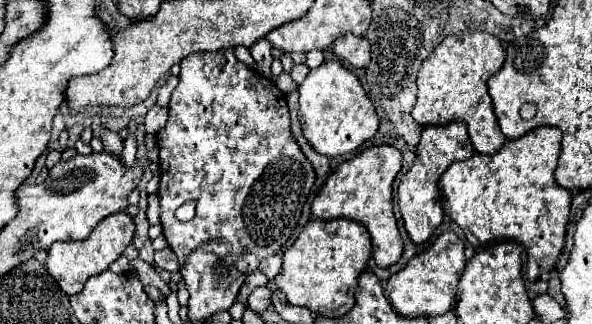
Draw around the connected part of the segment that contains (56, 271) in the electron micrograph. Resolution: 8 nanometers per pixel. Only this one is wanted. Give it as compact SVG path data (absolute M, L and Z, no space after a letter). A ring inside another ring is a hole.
M125 212L111 214L95 226L95 230L89 234L89 238L79 240L79 242L55 242L47 250L45 268L55 278L55 282L61 286L61 290L67 296L73 296L83 288L83 284L87 282L89 276L101 274L103 270L107 270L111 266L111 262L117 260L117 256L125 250L125 246L131 244L133 230L135 230L133 220Z

